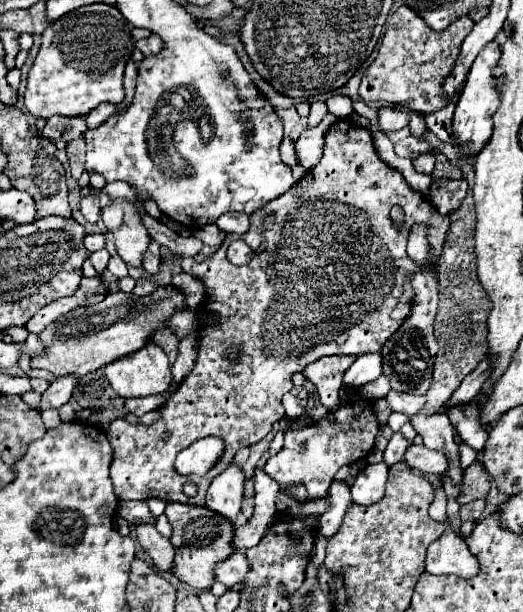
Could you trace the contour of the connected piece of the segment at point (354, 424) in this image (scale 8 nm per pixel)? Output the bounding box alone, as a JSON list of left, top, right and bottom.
[263,396,379,498]

